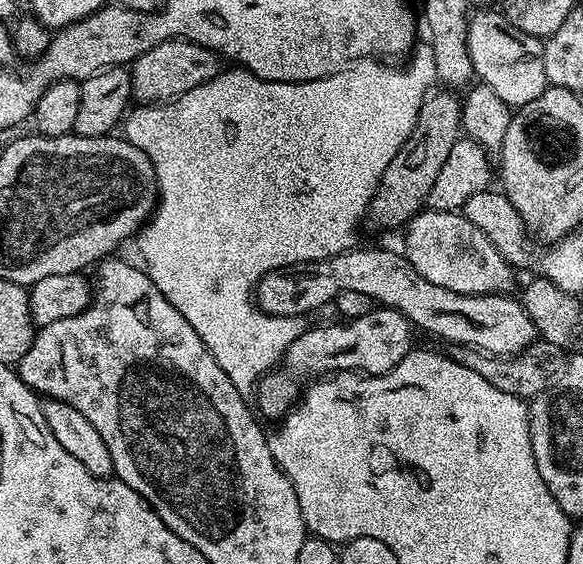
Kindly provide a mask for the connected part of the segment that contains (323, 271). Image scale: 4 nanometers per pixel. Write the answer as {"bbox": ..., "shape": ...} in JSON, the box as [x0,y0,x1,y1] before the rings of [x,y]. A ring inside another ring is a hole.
{"bbox":[254,246,537,357],"shape":[[[357,246],[350,251],[343,251],[341,255],[335,255],[329,259],[315,259],[312,263],[295,263],[292,267],[283,267],[280,271],[266,273],[266,277],[260,279],[256,286],[254,298],[256,306],[268,315],[278,317],[308,317],[311,311],[319,307],[331,304],[339,295],[345,295],[347,291],[362,293],[372,299],[373,304],[382,307],[392,307],[400,311],[412,324],[413,328],[429,331],[440,339],[445,339],[448,345],[461,347],[475,347],[483,351],[485,355],[497,357],[511,357],[525,351],[537,338],[536,326],[525,313],[524,306],[519,298],[507,295],[463,295],[454,293],[450,289],[442,289],[442,285],[434,285],[434,281],[426,281],[422,273],[418,273],[408,263],[403,254],[395,255],[392,251],[383,251],[380,247]]]}

